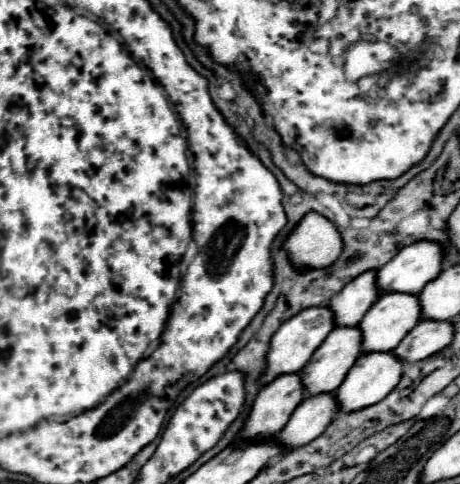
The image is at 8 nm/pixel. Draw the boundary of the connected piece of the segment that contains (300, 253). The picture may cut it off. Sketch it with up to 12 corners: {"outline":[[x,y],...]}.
{"outline":[[307,213],[283,243],[299,267],[329,267],[343,251],[335,225]]}

